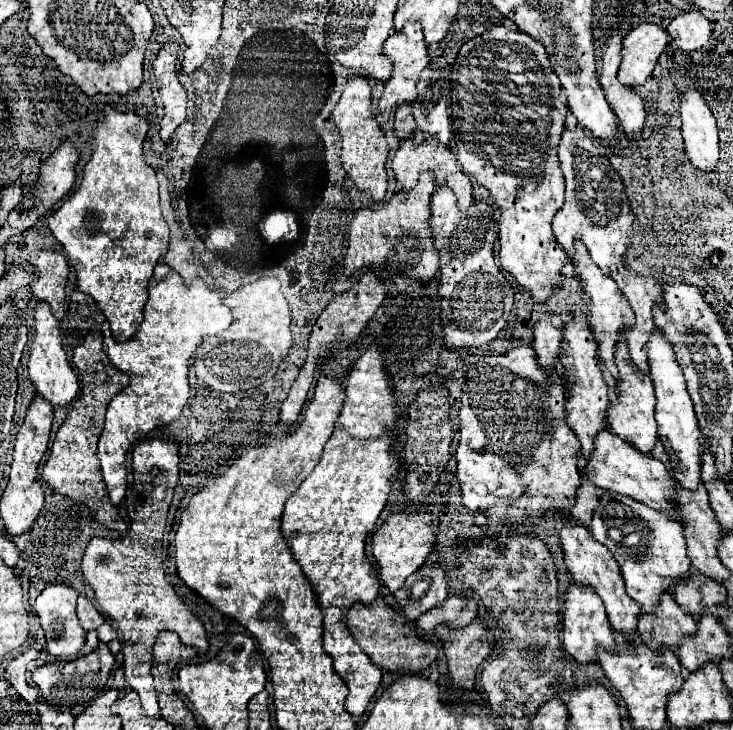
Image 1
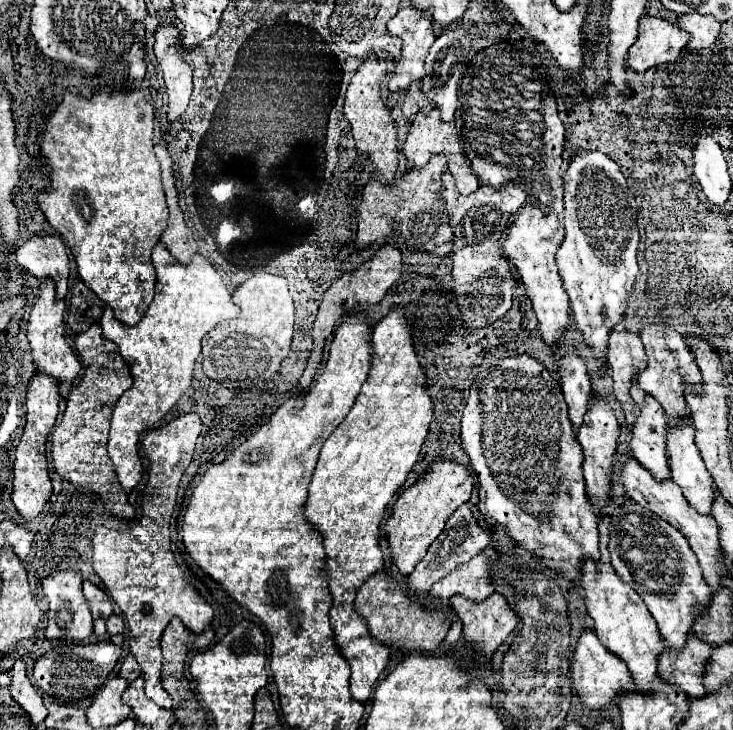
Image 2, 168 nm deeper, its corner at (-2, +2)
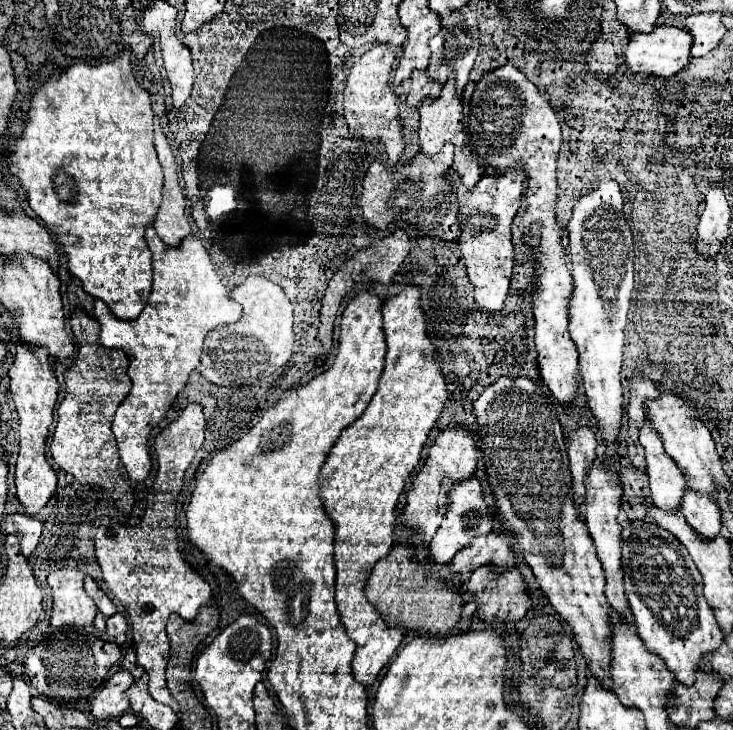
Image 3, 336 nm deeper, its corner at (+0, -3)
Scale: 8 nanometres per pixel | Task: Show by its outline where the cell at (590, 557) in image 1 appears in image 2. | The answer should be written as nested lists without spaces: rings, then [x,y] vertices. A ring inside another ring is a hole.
[[[583,559],[581,567],[581,593],[587,603],[587,613],[595,621],[595,633],[599,633],[599,639],[607,643],[609,649],[613,649],[613,653],[627,663],[637,689],[647,689],[647,685],[657,675],[655,657],[659,655],[659,649],[665,645],[655,625],[655,619],[643,605],[639,593],[635,593],[635,589],[631,589],[631,585],[627,585],[615,573],[615,569],[611,569],[611,563]]]

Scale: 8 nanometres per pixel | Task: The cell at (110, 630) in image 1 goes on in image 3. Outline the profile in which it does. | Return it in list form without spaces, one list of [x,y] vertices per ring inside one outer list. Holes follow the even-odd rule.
[[[117,612],[111,618],[107,618],[107,634],[109,636],[117,636],[117,634],[125,634],[127,632],[127,618],[125,614]]]

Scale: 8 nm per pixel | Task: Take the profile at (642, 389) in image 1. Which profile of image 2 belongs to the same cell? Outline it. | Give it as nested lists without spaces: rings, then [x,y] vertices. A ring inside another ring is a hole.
[[[637,381],[631,385],[631,397],[641,407],[641,415],[637,417],[635,425],[631,427],[631,453],[633,457],[653,473],[653,477],[667,479],[669,465],[665,455],[665,427],[667,417],[663,413],[663,407],[657,403],[655,397],[645,393]]]

